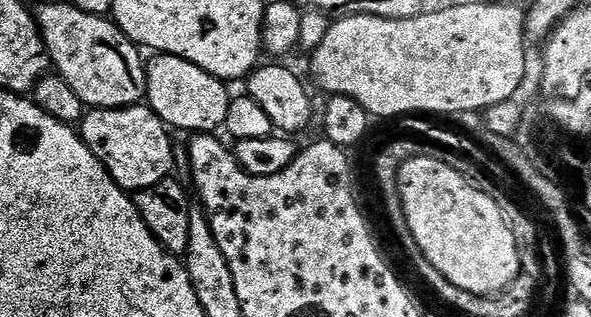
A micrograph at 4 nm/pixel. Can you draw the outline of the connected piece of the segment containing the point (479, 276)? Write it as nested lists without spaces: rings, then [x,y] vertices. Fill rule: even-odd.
[[[432,155],[416,157],[403,167],[397,176],[405,222],[423,255],[455,287],[480,297],[491,297],[505,292],[510,283],[521,274],[521,251],[513,234],[513,227],[505,219],[505,212],[498,207],[495,199],[478,189],[474,182],[466,179],[459,171],[447,167]]]

